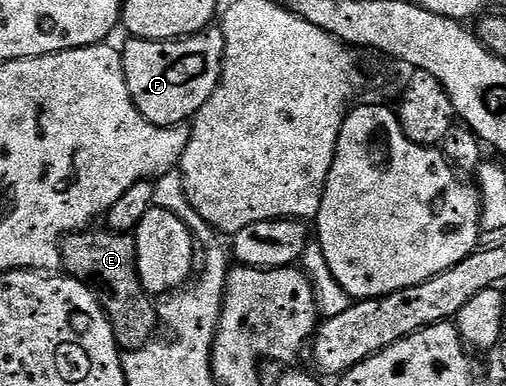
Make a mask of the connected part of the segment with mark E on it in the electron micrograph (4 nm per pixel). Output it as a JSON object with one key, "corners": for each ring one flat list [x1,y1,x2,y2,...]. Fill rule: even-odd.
{"corners":[[92,231,74,232,64,237,60,246,63,271,75,280,90,282,114,330,116,345,121,350,144,348,157,335,158,308,155,303,152,305,153,297,140,281,136,241,123,232]]}

